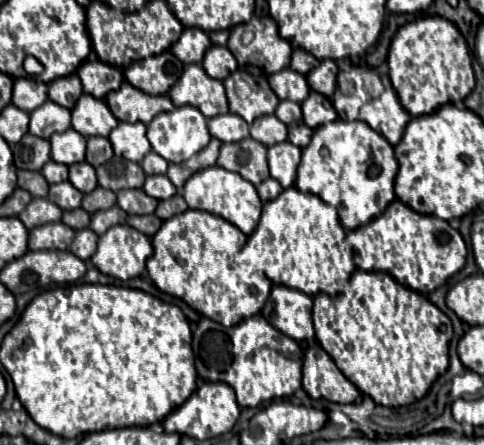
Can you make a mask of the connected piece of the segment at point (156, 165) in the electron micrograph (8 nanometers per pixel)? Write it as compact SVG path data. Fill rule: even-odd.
M147 153L145 155L145 159L141 161L141 167L143 167L143 171L147 173L147 175L163 175L163 173L167 173L167 167L169 167L169 163L161 157L161 155L157 155L157 153Z

